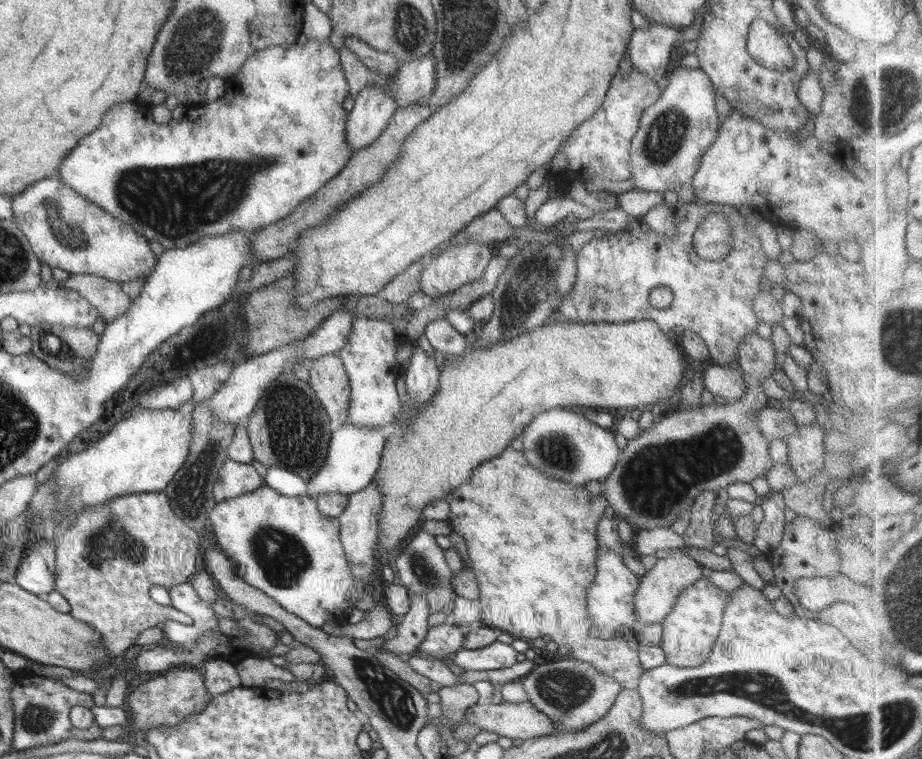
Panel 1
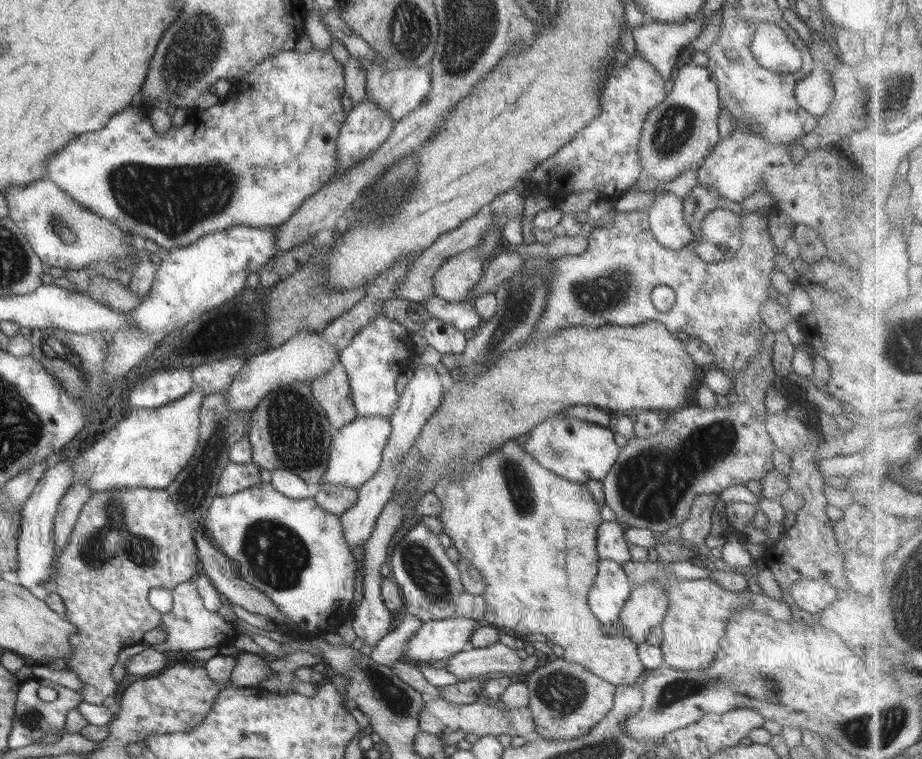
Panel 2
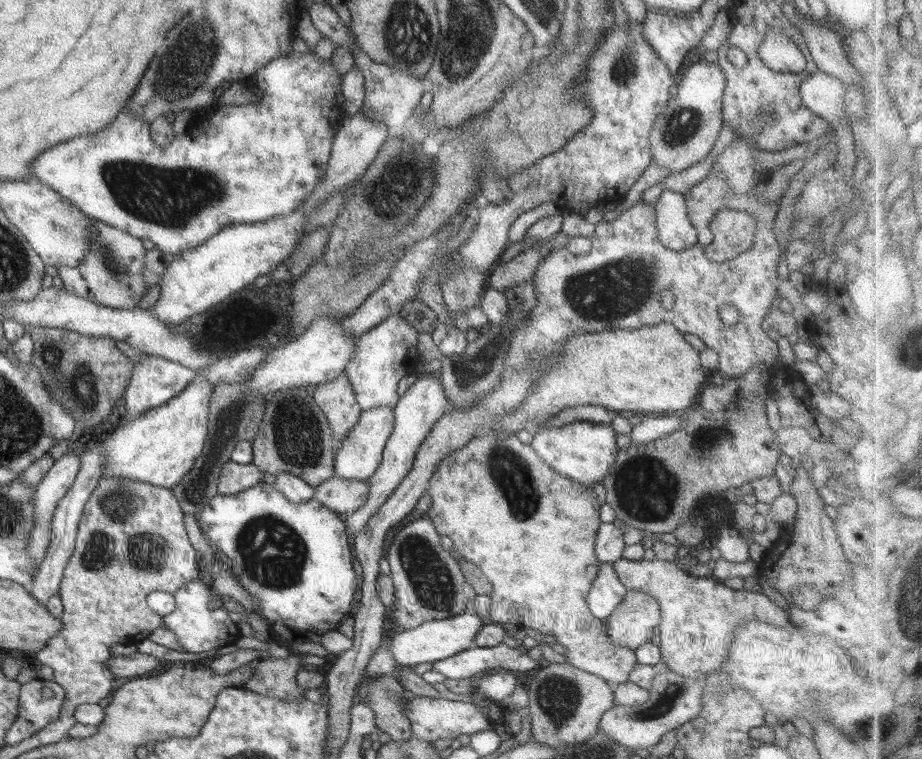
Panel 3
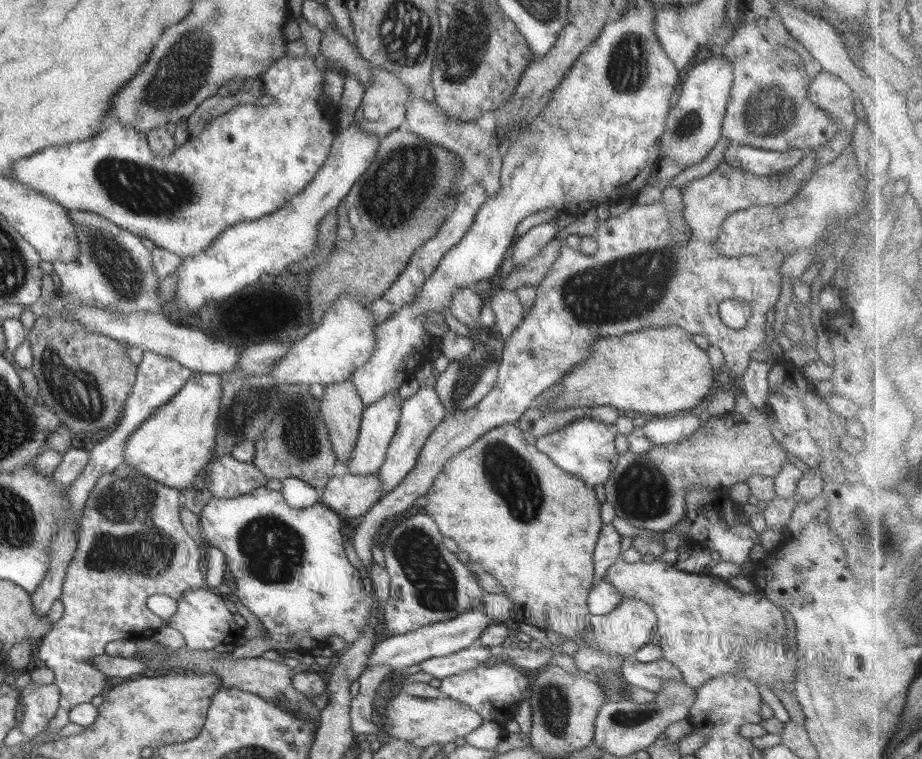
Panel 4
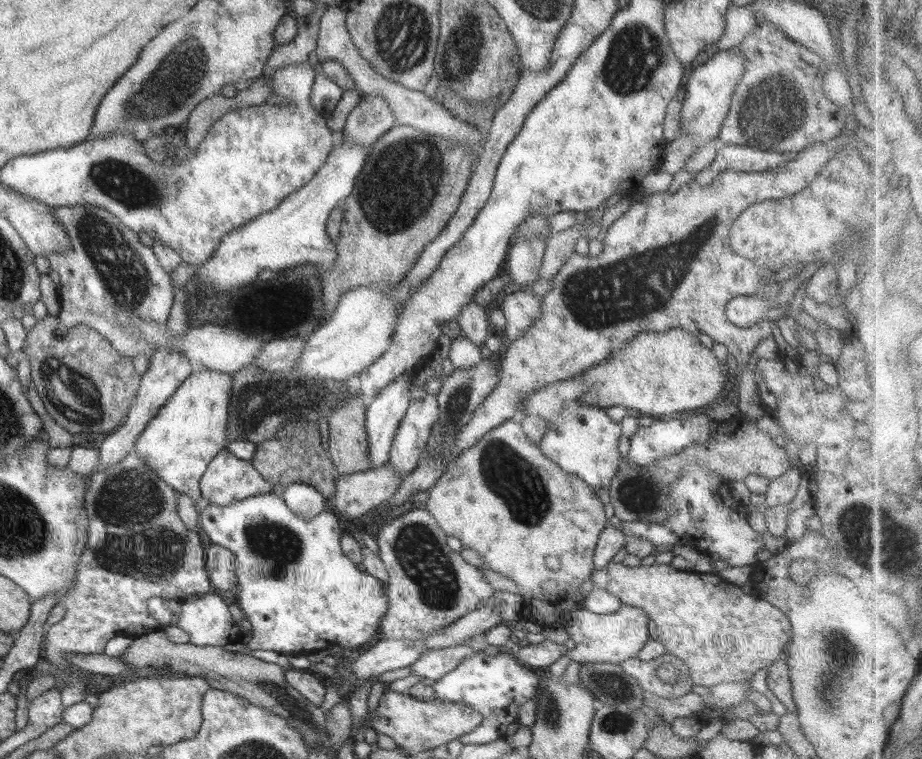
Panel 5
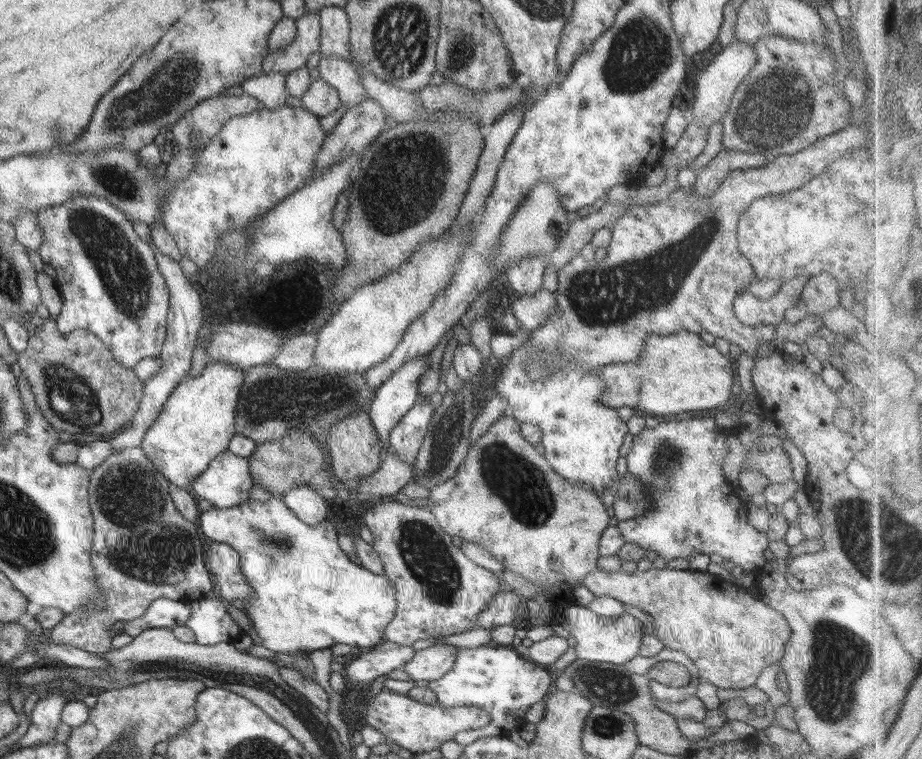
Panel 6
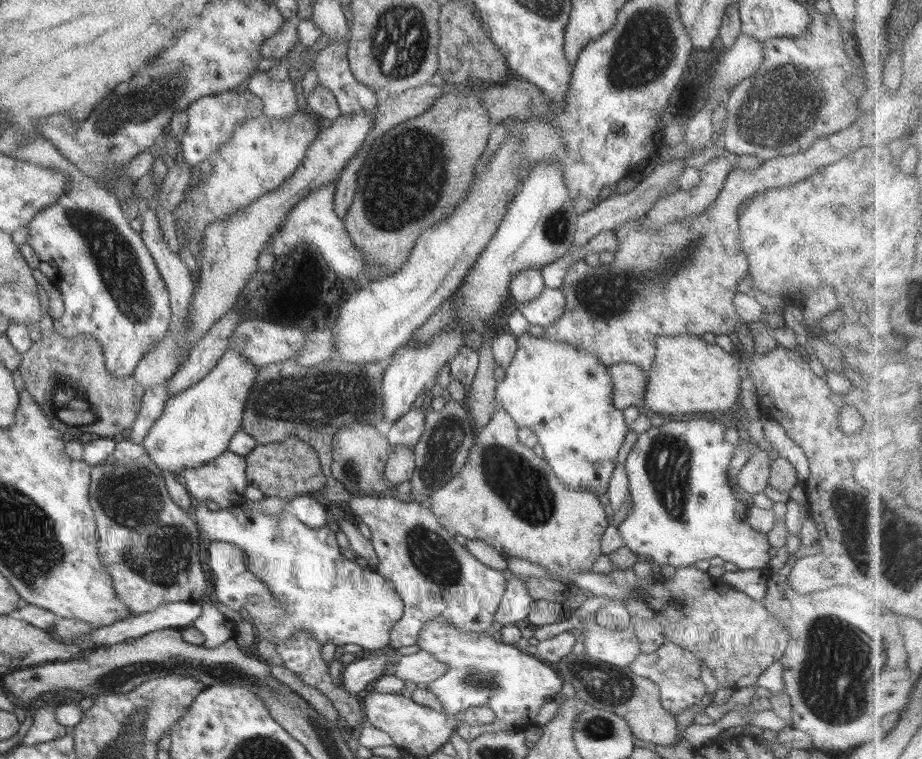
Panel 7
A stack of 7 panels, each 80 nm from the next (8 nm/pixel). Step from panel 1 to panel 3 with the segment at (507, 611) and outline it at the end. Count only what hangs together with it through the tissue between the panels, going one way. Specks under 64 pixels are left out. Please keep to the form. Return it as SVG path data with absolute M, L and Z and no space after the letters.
M490 431L481 436L474 437L468 444L462 448L457 448L445 456L437 465L437 470L430 479L427 493L432 498L432 505L424 515L427 515L434 523L439 535L449 536L453 541L452 550L459 552L464 559L473 562L484 573L484 576L493 586L493 591L488 594L491 596L491 606L489 607L490 623L496 625L514 624L520 629L530 628L541 632L546 636L551 634L556 637L556 642L567 648L566 657L568 663L580 670L589 672L603 678L606 682L613 682L619 685L629 680L629 674L637 661L635 651L627 646L618 647L608 637L605 631L604 622L592 614L587 605L587 596L592 588L595 575L598 574L601 562L595 555L595 538L601 525L599 512L600 502L596 499L596 494L588 485L578 484L574 480L560 475L549 464L546 464L537 452L527 444L523 444L516 433L505 435L498 431Z

